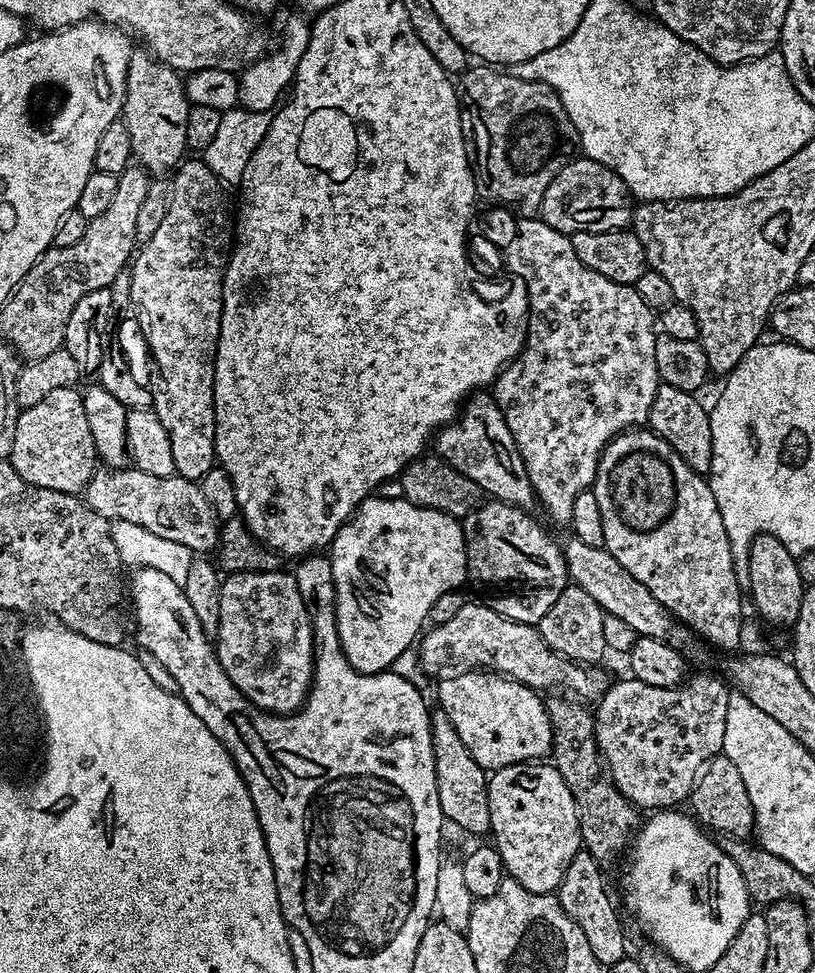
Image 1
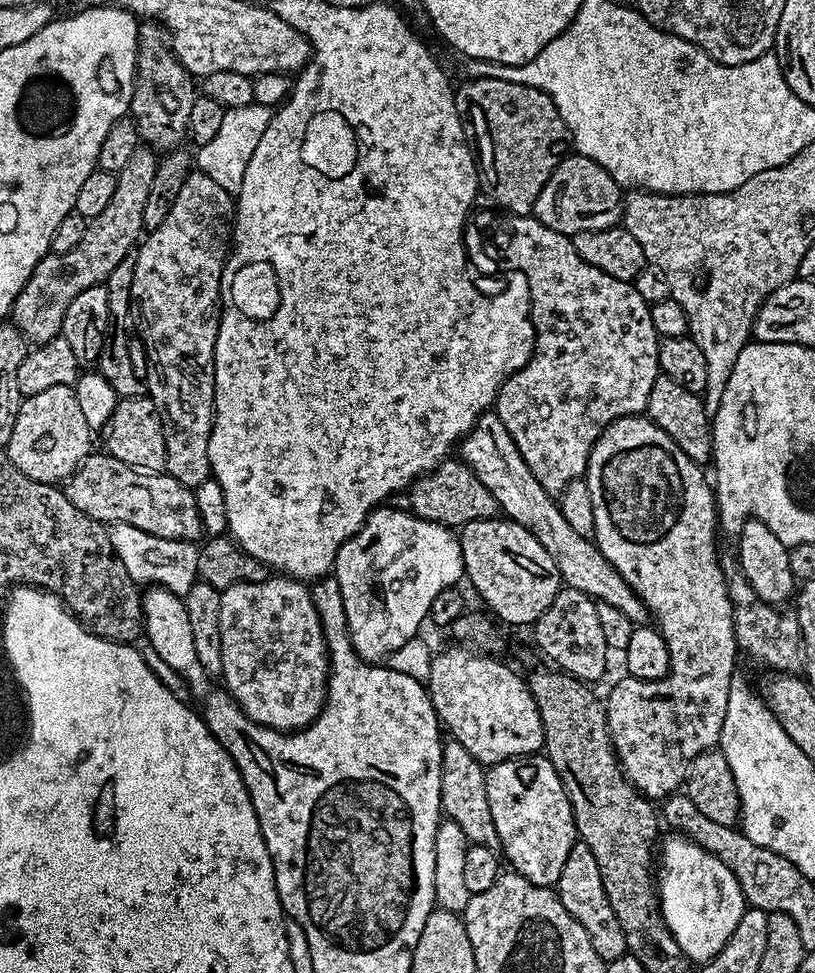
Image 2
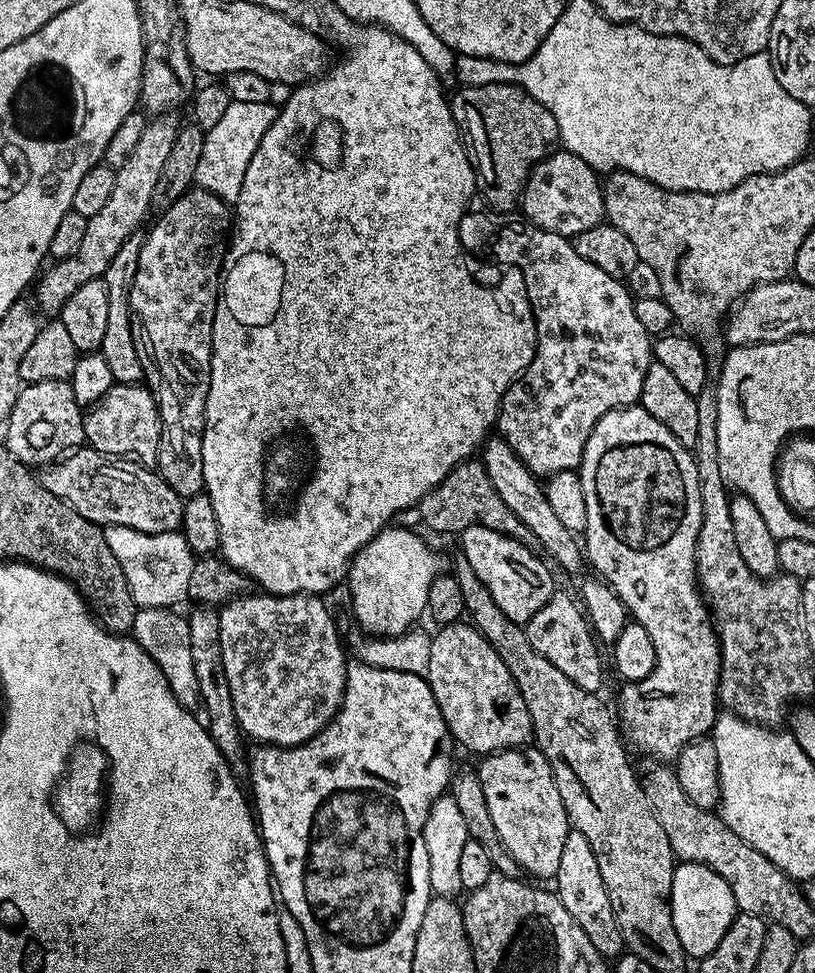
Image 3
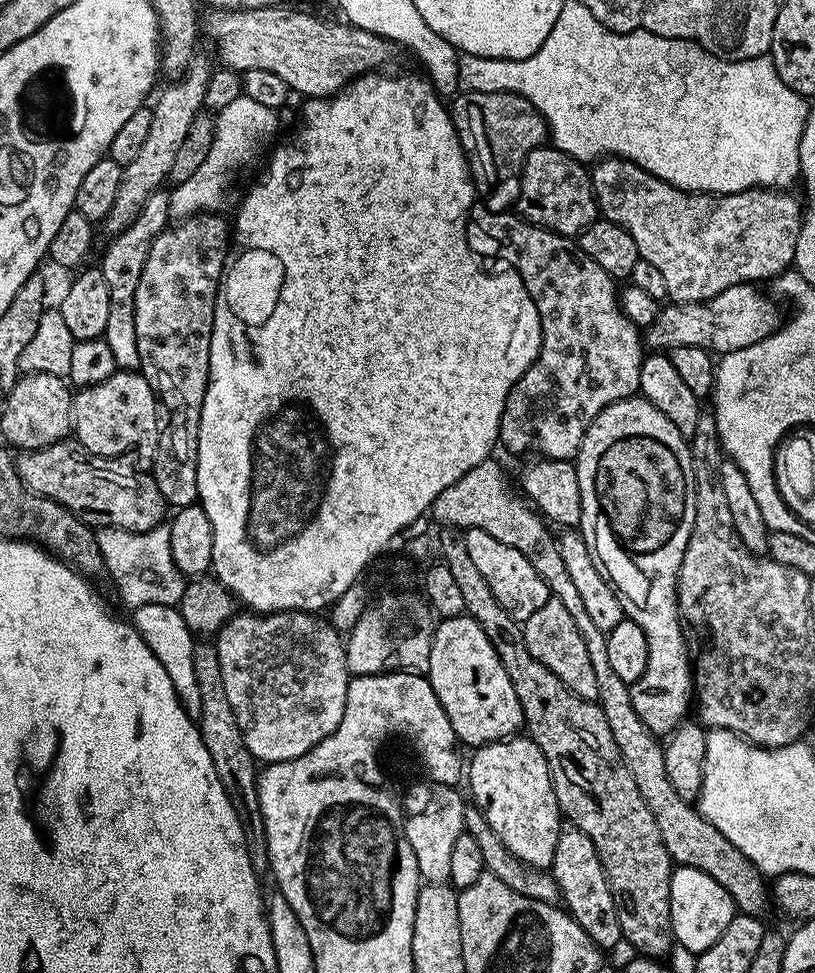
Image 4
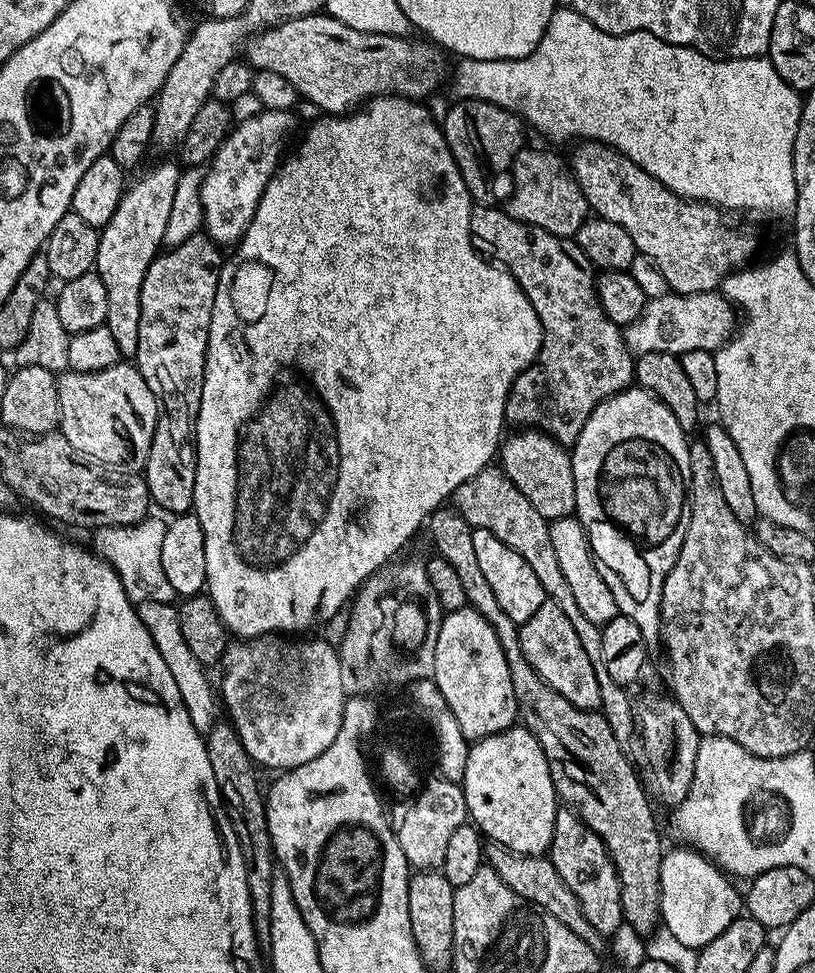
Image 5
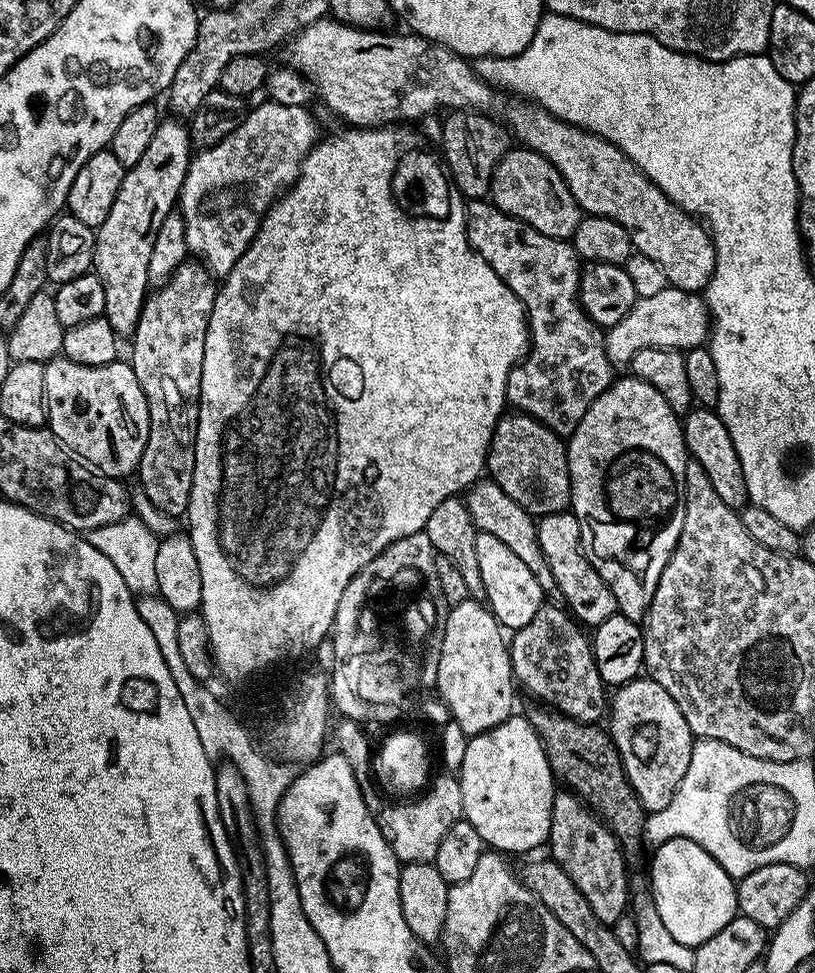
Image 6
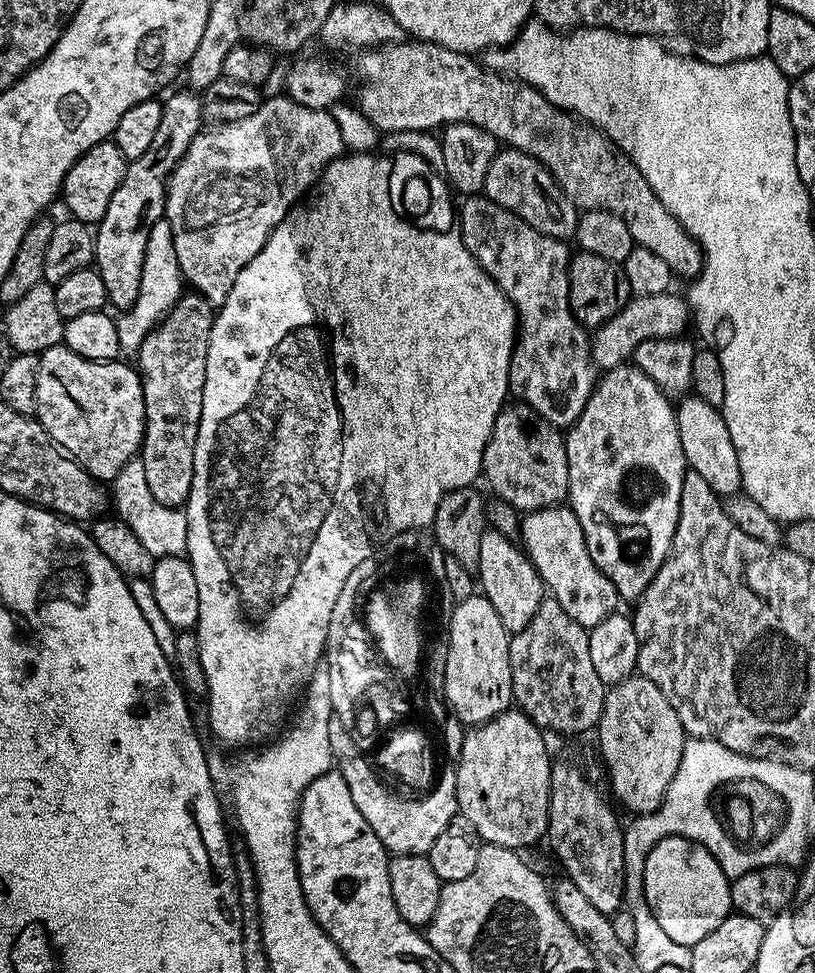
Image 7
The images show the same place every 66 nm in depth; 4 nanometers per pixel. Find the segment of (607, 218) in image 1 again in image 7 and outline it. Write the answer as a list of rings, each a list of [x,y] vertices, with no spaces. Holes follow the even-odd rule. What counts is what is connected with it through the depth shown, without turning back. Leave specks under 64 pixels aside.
[[[501,147],[490,162],[490,170],[486,170],[483,195],[550,238],[568,242],[575,237],[576,223],[580,221],[575,202],[564,193],[550,170],[546,170],[546,166],[542,166],[530,154],[519,152],[516,148]]]

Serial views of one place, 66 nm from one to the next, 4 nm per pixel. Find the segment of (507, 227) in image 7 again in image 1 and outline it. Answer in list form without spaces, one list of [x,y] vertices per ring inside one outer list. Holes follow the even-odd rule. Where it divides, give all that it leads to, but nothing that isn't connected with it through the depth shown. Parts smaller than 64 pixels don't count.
[[[521,218],[518,230],[520,236],[516,236],[516,241],[512,243],[510,273],[515,279],[526,282],[528,287],[528,337],[524,340],[524,349],[496,377],[494,395],[496,404],[506,418],[506,426],[510,426],[510,434],[518,446],[520,457],[526,466],[526,474],[530,478],[532,489],[536,492],[537,501],[541,505],[544,503],[545,510],[554,519],[560,520],[563,516],[564,519],[571,517],[574,498],[591,489],[604,447],[621,432],[636,430],[647,425],[654,394],[662,383],[654,362],[654,342],[658,335],[658,328],[654,323],[653,309],[648,308],[646,302],[642,302],[635,287],[631,284],[619,284],[598,274],[598,270],[590,270],[590,266],[586,266],[582,258],[574,254],[572,237],[569,233],[554,230],[554,226],[546,226],[546,222],[539,218]]]

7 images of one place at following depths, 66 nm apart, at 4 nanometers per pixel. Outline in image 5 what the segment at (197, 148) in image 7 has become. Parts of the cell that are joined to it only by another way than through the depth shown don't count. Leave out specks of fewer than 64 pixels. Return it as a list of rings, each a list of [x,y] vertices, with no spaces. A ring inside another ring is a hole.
[[[291,111],[269,112],[241,119],[212,157],[200,181],[200,205],[204,207],[203,231],[217,245],[235,246],[254,218],[254,210],[281,163],[280,143],[292,128]]]

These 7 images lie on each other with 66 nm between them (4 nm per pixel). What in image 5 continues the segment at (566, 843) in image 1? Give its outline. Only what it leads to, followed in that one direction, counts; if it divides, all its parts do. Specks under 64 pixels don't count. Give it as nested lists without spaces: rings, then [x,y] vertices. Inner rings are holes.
[[[513,726],[505,732],[484,736],[475,741],[468,750],[462,787],[471,823],[475,824],[488,840],[506,846],[511,852],[533,858],[551,849],[558,797],[554,782],[550,778],[550,766],[546,762],[546,754],[538,738],[534,738],[534,734],[530,734],[528,728]]]

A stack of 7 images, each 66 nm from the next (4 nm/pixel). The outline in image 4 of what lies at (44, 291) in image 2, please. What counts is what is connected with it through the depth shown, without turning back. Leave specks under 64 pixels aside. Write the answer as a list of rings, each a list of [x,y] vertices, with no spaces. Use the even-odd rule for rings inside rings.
[[[200,54],[193,55],[184,70],[184,75],[173,79],[172,84],[160,97],[156,104],[151,105],[152,117],[150,118],[150,130],[145,138],[138,155],[122,168],[122,182],[118,182],[118,194],[114,197],[114,210],[108,215],[106,227],[109,233],[115,234],[126,230],[130,222],[142,210],[146,198],[157,192],[168,180],[170,166],[174,166],[174,158],[178,155],[178,149],[182,146],[182,138],[186,138],[190,130],[190,122],[204,108],[206,98],[206,82],[210,82],[214,71],[214,64],[211,64],[206,57]]]

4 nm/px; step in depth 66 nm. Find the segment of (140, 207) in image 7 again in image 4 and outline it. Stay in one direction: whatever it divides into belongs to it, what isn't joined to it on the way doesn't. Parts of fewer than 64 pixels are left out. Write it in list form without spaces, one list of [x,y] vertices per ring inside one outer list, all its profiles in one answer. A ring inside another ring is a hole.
[[[164,190],[150,194],[134,222],[130,222],[126,230],[111,237],[112,245],[105,250],[104,261],[99,261],[98,264],[110,290],[110,314],[106,318],[106,330],[102,339],[114,353],[117,369],[125,372],[135,372],[140,366],[138,334],[134,326],[134,290],[138,290],[138,278],[142,278],[142,266],[146,266],[146,254],[150,254],[154,238],[158,238],[169,227],[168,198],[169,193]]]

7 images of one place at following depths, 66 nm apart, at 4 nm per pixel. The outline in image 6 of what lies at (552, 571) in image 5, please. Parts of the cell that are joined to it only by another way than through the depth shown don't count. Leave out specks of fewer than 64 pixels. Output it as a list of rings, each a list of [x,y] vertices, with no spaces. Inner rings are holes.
[[[491,478],[481,479],[467,489],[466,499],[470,516],[474,518],[477,529],[486,534],[494,534],[494,538],[506,542],[506,546],[510,546],[510,550],[514,550],[514,554],[518,554],[518,558],[522,558],[522,562],[530,566],[534,578],[538,578],[538,586],[542,586],[544,593],[552,598],[559,597],[560,587],[556,585],[554,574],[550,572],[546,554],[542,554],[542,546],[538,546],[537,521],[532,513],[518,506],[518,502],[514,502],[514,498],[510,498],[510,494],[506,494],[506,490],[502,490],[502,486],[498,486]]]

